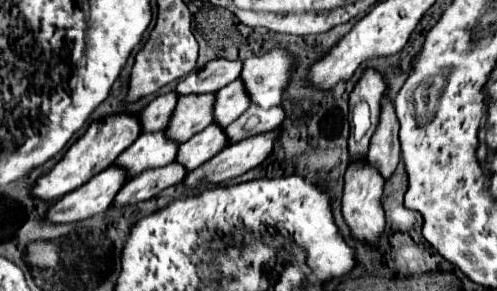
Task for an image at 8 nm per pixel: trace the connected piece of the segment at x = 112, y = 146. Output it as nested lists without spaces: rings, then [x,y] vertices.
[[[115,115],[91,123],[87,133],[75,145],[71,145],[71,149],[63,155],[63,159],[49,173],[41,175],[35,181],[35,185],[31,187],[31,195],[43,201],[57,201],[63,195],[75,191],[97,173],[111,167],[113,161],[119,157],[119,153],[123,153],[125,147],[129,147],[139,137],[139,133],[141,133],[141,125],[139,119],[133,115]]]

